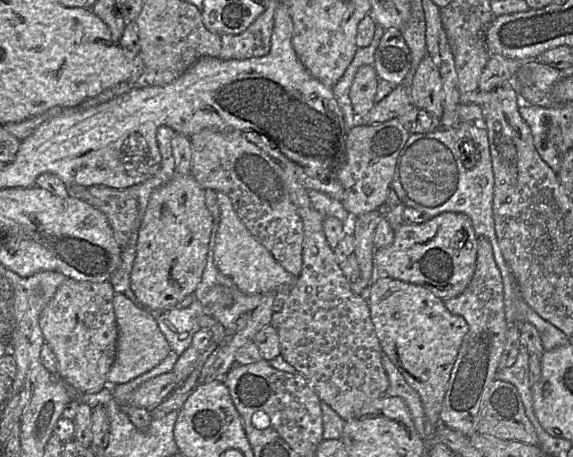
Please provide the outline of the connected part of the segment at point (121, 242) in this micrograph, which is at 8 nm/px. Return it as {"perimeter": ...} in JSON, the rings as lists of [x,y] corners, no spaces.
{"perimeter":[[[93,185],[88,188],[88,191],[89,203],[107,217],[118,245],[123,249],[130,240],[135,240],[142,219],[138,209],[135,186],[118,190],[103,185]]]}

